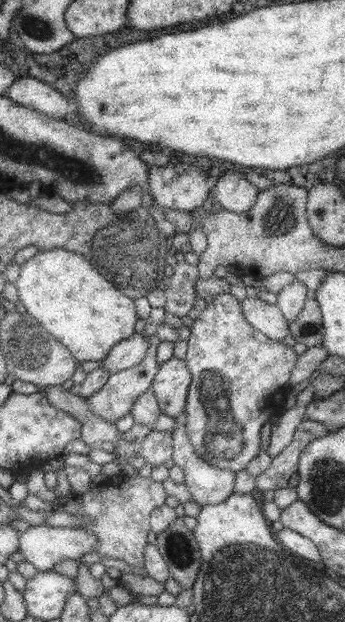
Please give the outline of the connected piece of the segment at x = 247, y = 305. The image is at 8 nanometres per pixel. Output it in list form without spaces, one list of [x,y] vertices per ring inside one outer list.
[[[246,297],[240,302],[240,307],[246,321],[266,337],[282,342],[284,336],[288,335],[289,323],[274,304]]]

